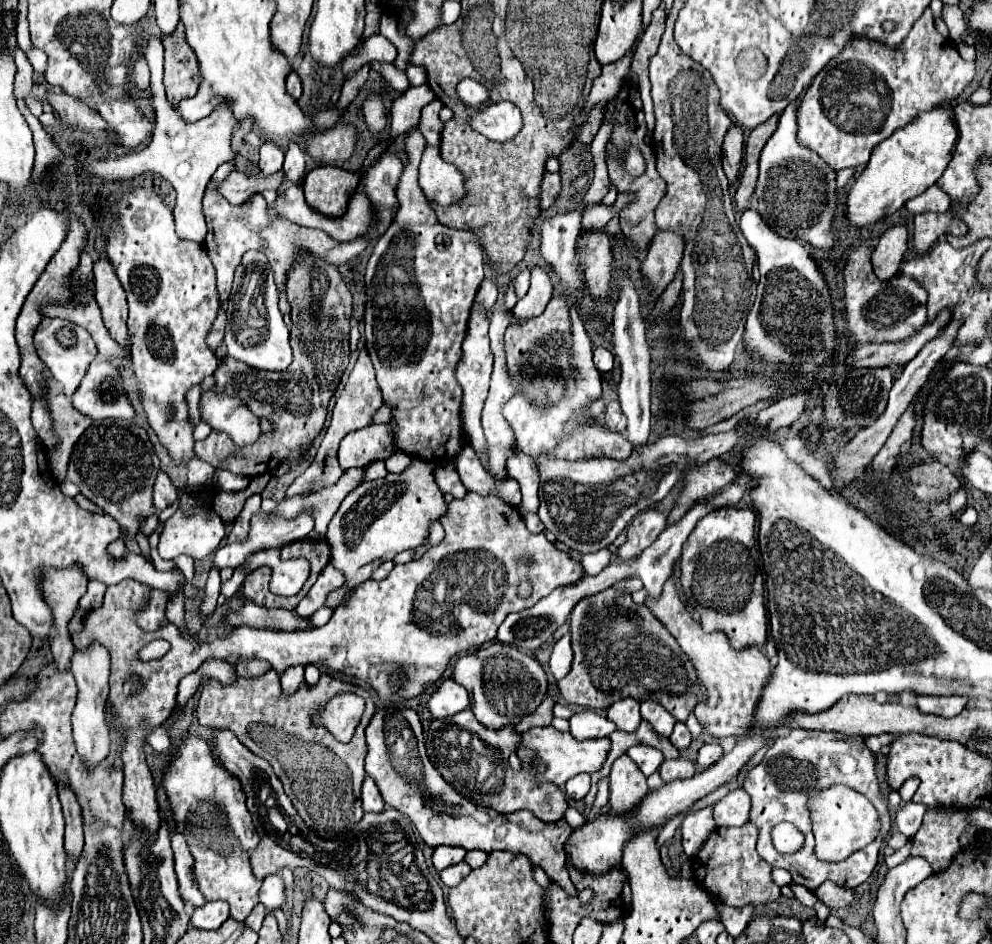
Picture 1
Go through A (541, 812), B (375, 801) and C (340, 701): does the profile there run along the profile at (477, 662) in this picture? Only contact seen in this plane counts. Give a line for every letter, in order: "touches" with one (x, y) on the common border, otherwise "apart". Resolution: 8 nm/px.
A: touches (484, 724)
B: apart
C: apart

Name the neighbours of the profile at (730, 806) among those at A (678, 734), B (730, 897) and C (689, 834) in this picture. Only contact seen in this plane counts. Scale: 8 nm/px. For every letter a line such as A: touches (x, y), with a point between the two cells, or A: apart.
A: apart
B: touches (732, 826)
C: touches (713, 815)

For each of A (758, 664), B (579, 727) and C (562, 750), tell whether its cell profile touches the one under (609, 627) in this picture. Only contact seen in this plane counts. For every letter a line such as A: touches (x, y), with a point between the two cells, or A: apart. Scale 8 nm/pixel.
A: touches (678, 645)
B: touches (596, 709)
C: apart

